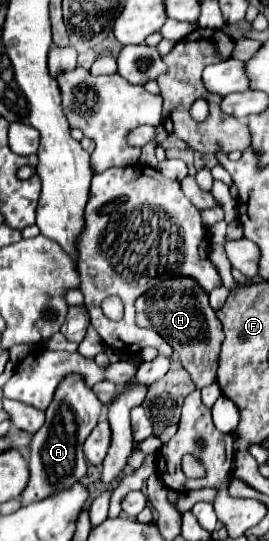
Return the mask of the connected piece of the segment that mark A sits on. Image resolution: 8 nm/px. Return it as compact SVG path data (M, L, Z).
M67 374L59 384L53 402L47 408L47 420L41 430L33 436L31 442L31 458L29 470L31 478L27 488L21 494L23 506L29 502L37 502L47 498L47 494L55 494L77 482L87 472L87 460L83 456L83 442L99 422L103 402L95 396L95 392L83 382L81 376Z

